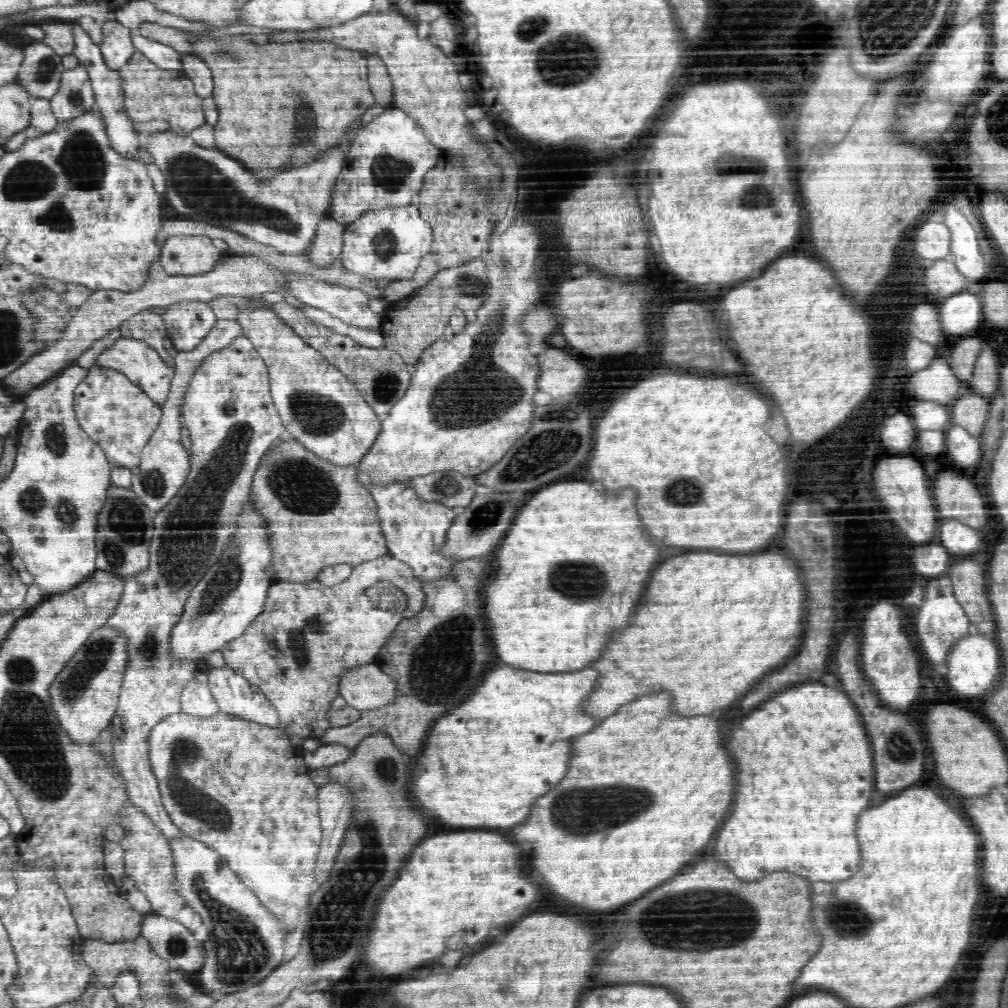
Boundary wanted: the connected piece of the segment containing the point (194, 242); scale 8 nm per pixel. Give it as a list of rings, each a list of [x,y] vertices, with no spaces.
[[[174,233],[168,235],[156,261],[169,276],[210,272],[225,256],[206,235]]]

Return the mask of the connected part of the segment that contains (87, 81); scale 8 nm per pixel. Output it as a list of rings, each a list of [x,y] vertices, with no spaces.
[[[84,66],[62,70],[58,90],[51,96],[51,109],[60,121],[86,116],[95,110],[91,78]]]

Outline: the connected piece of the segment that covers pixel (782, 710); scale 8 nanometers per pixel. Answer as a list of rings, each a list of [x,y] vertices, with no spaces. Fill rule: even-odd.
[[[802,684],[800,688],[791,688],[776,694],[774,698],[766,701],[766,706],[760,706],[742,724],[734,726],[730,748],[734,750],[734,756],[738,758],[738,782],[740,782],[740,792],[738,792],[734,810],[742,810],[742,812],[732,814],[728,822],[722,826],[716,840],[716,850],[720,854],[719,858],[730,864],[730,868],[734,868],[740,878],[760,880],[762,876],[768,876],[776,870],[794,870],[798,874],[804,874],[804,877],[813,879],[814,882],[844,882],[862,870],[864,856],[862,856],[862,846],[858,840],[858,820],[862,812],[870,808],[870,800],[872,800],[874,784],[876,784],[876,772],[874,772],[874,756],[872,756],[870,738],[866,734],[864,724],[860,722],[860,714],[854,702],[848,698],[846,691],[830,690],[824,684]]]

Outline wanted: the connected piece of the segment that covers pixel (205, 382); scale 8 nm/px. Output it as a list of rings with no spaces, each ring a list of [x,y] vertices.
[[[238,334],[228,346],[213,352],[202,362],[190,382],[181,409],[181,421],[188,430],[192,443],[189,474],[185,485],[174,496],[173,501],[161,513],[156,513],[155,534],[150,544],[150,568],[132,580],[123,581],[120,598],[104,626],[123,640],[127,658],[122,671],[118,706],[108,728],[114,751],[113,761],[124,781],[129,798],[156,821],[156,825],[169,839],[184,838],[185,834],[174,824],[162,805],[159,786],[152,775],[147,757],[146,739],[150,729],[158,721],[167,714],[181,710],[180,693],[198,672],[196,661],[192,657],[180,657],[178,653],[174,653],[174,630],[184,614],[190,591],[217,561],[230,534],[234,532],[232,522],[239,514],[242,499],[250,490],[263,457],[284,430],[272,397],[268,365],[252,346],[252,341],[243,334]]]

